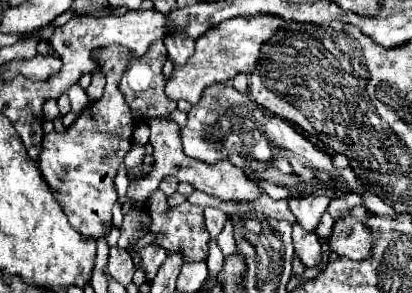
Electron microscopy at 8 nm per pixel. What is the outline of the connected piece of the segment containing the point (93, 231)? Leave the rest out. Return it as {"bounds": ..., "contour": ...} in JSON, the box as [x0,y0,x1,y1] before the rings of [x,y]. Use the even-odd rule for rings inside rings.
{"bounds":[40,48,136,238],"contour":[[[106,48],[100,54],[100,72],[106,76],[106,88],[98,102],[84,108],[78,120],[66,130],[66,134],[50,132],[44,136],[40,154],[40,174],[54,192],[54,198],[68,216],[72,228],[84,238],[100,238],[112,224],[112,206],[116,204],[114,176],[124,162],[124,154],[132,148],[132,130],[136,126],[134,116],[118,90],[122,72],[130,62],[126,48]]]}

